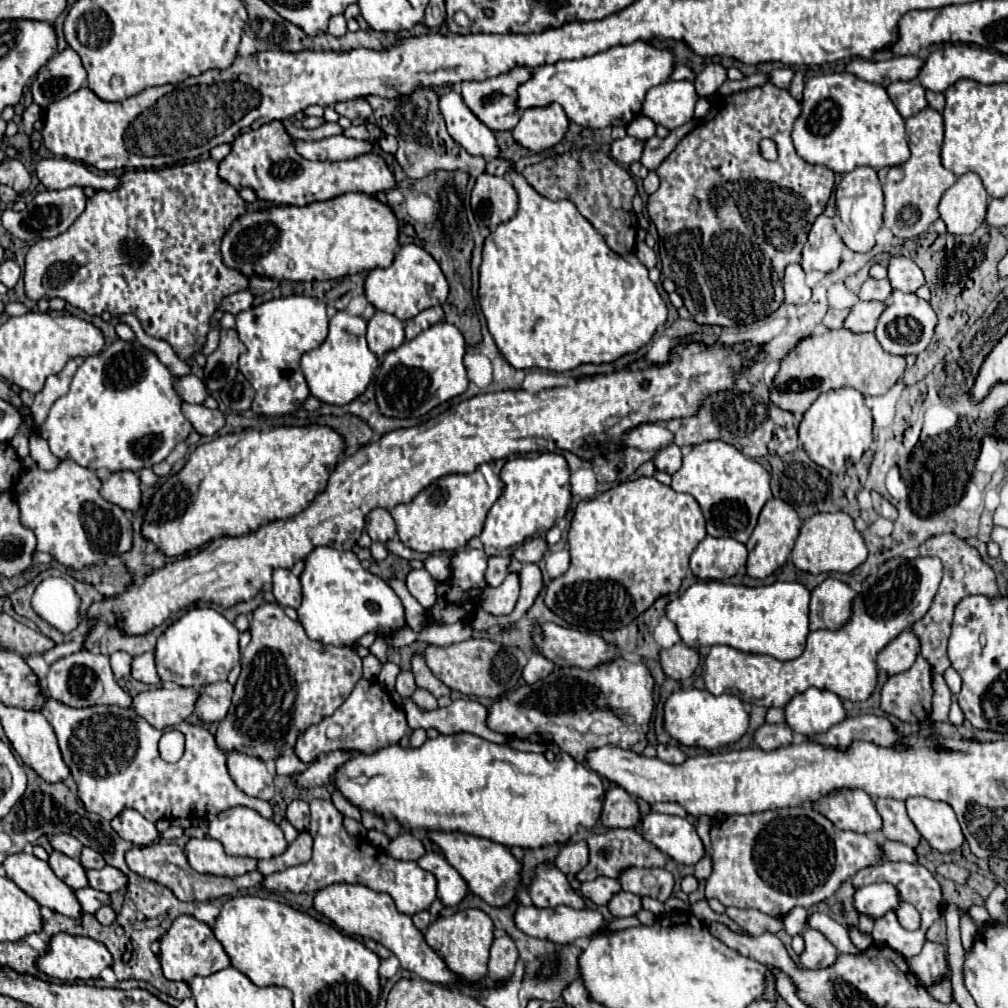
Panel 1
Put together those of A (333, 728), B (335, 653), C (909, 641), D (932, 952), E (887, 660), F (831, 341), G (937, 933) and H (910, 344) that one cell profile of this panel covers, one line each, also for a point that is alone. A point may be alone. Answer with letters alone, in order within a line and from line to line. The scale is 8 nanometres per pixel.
A
B
C E
D
F
G
H

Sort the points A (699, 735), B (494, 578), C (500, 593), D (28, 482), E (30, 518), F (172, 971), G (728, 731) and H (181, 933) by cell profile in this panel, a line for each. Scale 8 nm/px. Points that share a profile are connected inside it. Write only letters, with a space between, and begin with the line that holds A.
A G
B
C
D E
F H

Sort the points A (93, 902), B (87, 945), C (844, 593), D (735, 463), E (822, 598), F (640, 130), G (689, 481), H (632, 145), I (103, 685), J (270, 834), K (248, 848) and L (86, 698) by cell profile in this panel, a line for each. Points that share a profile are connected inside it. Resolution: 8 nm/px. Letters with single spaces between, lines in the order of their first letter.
A
B
C E
D G
F
H
I L
J K

